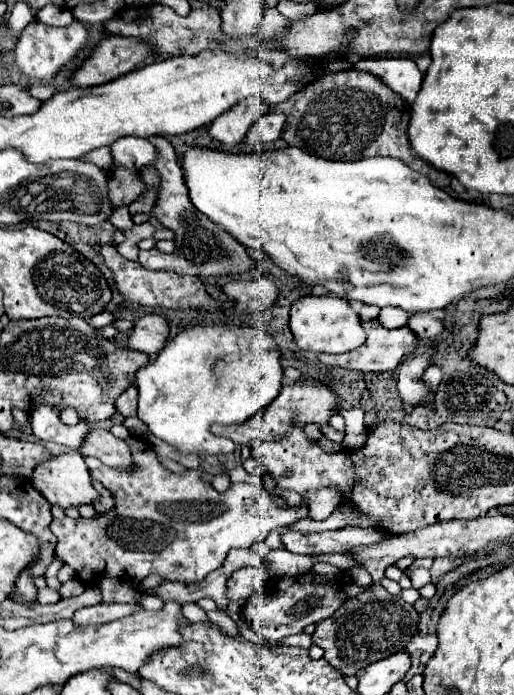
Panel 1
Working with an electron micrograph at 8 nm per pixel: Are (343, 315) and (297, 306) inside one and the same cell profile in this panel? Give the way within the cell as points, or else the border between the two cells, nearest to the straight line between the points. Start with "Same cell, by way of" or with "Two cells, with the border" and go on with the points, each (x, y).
Same cell, by way of (320, 308)

